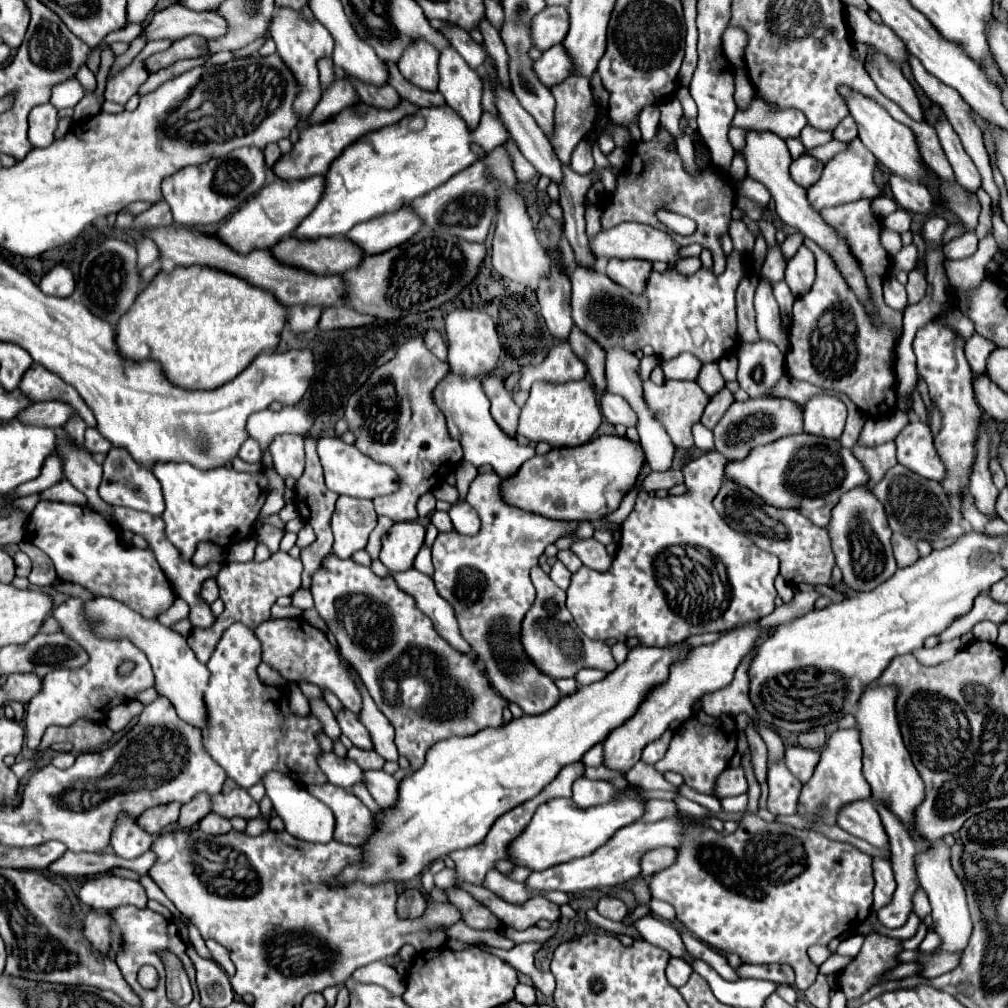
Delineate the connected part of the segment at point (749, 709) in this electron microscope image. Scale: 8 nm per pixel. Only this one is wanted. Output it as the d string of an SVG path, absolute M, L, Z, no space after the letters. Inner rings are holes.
M747 654L745 660L741 660L741 664L737 666L735 678L729 684L729 688L721 688L717 692L701 696L697 712L709 712L709 716L719 716L719 714L737 716L739 712L745 712L751 718L757 718L757 712L749 700L749 676L747 676L749 662L751 654Z

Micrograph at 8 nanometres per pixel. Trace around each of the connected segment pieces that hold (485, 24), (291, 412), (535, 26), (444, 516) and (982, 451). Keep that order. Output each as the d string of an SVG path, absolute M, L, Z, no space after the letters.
M481 20L481 26L479 26L479 30L481 30L481 34L483 34L483 38L485 38L485 50L489 52L489 56L495 60L495 64L497 64L497 76L499 76L499 80L501 80L501 84L505 84L505 88L507 90L511 90L509 88L509 56L507 56L507 52L505 52L505 44L503 44L503 40L501 40L501 36L499 36L499 30L495 30L491 24L489 24L489 20Z
M283 406L281 412L261 410L249 416L247 420L247 432L251 438L259 440L261 448L265 450L267 444L277 434L305 434L313 424L313 418L309 412L295 408L295 406Z
M547 6L537 16L533 16L531 36L533 46L541 52L549 50L549 46L559 44L569 28L569 16L563 6Z
M439 510L433 512L431 524L433 524L439 532L451 532L451 530L453 530L453 522L451 522L451 518L449 518L447 512L439 512Z
M981 430L979 442L977 442L977 458L973 464L973 474L971 474L971 484L969 484L969 492L975 498L975 506L979 512L983 512L989 518L997 516L995 504L997 504L997 488L991 480L991 472L989 472L989 436L985 434L985 430Z

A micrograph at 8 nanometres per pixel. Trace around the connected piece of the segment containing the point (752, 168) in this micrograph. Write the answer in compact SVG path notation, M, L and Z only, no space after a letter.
M749 130L747 136L745 136L745 148L743 148L739 154L745 158L747 176L753 178L753 180L757 180L757 182L763 180L761 184L771 192L771 196L773 196L773 200L775 200L775 204L777 204L775 210L777 210L779 218L781 218L785 224L793 226L795 230L803 232L807 238L811 238L811 240L815 240L817 244L821 244L821 248L825 248L825 250L833 256L833 260L837 260L837 266L841 268L841 272L843 272L843 276L847 278L849 286L851 286L851 288L857 292L857 296L865 302L865 298L869 296L869 294L867 294L867 286L865 286L865 278L863 278L863 274L861 274L855 258L849 254L849 248L847 248L845 240L843 240L833 228L829 228L829 226L823 222L823 218L819 216L819 212L815 212L815 210L811 208L811 204L807 202L807 190L801 188L799 184L795 184L793 178L791 178L791 174L789 174L789 164L791 164L793 158L791 158L791 154L789 154L789 150L787 150L787 146L785 146L785 140L781 140L779 136L773 136L773 132Z

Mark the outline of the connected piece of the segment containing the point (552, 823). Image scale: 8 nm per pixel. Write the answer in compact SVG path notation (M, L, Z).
M623 792L617 800L593 806L593 808L579 808L573 800L567 798L553 798L541 804L533 816L533 820L523 828L523 832L509 844L507 858L515 866L529 868L531 872L541 872L551 866L569 862L573 858L581 858L591 854L595 848L605 844L613 832L623 826L629 826L643 814L643 800L633 792Z

